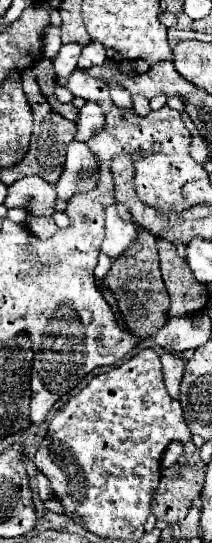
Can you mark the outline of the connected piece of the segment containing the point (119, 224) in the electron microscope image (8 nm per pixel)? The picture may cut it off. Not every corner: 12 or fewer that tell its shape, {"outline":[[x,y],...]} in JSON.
{"outline":[[106,208],[102,252],[116,260],[138,240],[140,228]]}

